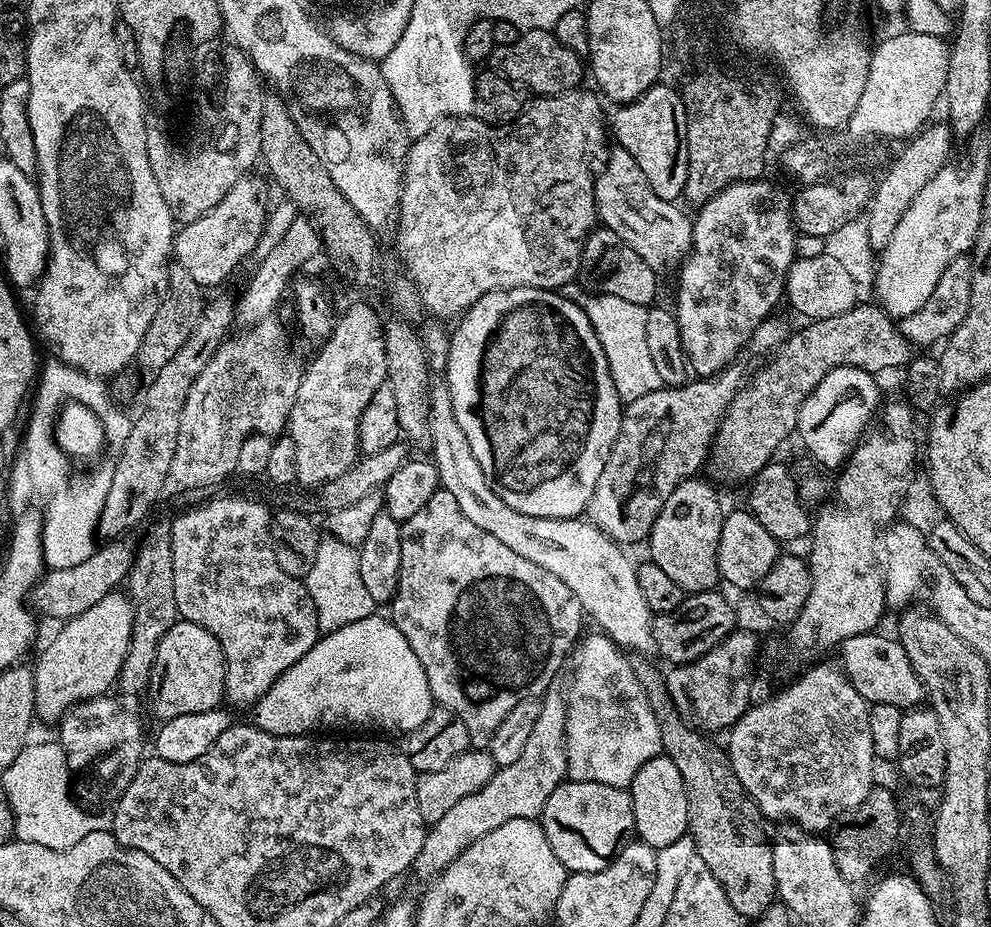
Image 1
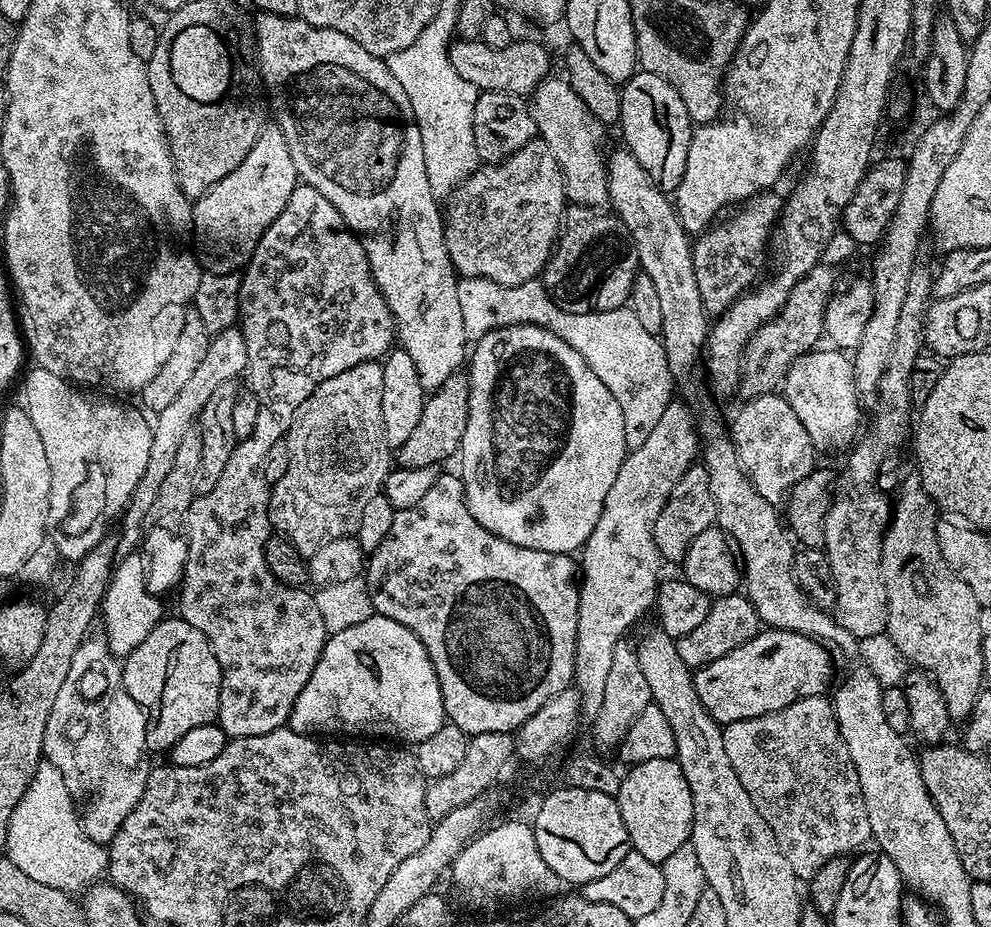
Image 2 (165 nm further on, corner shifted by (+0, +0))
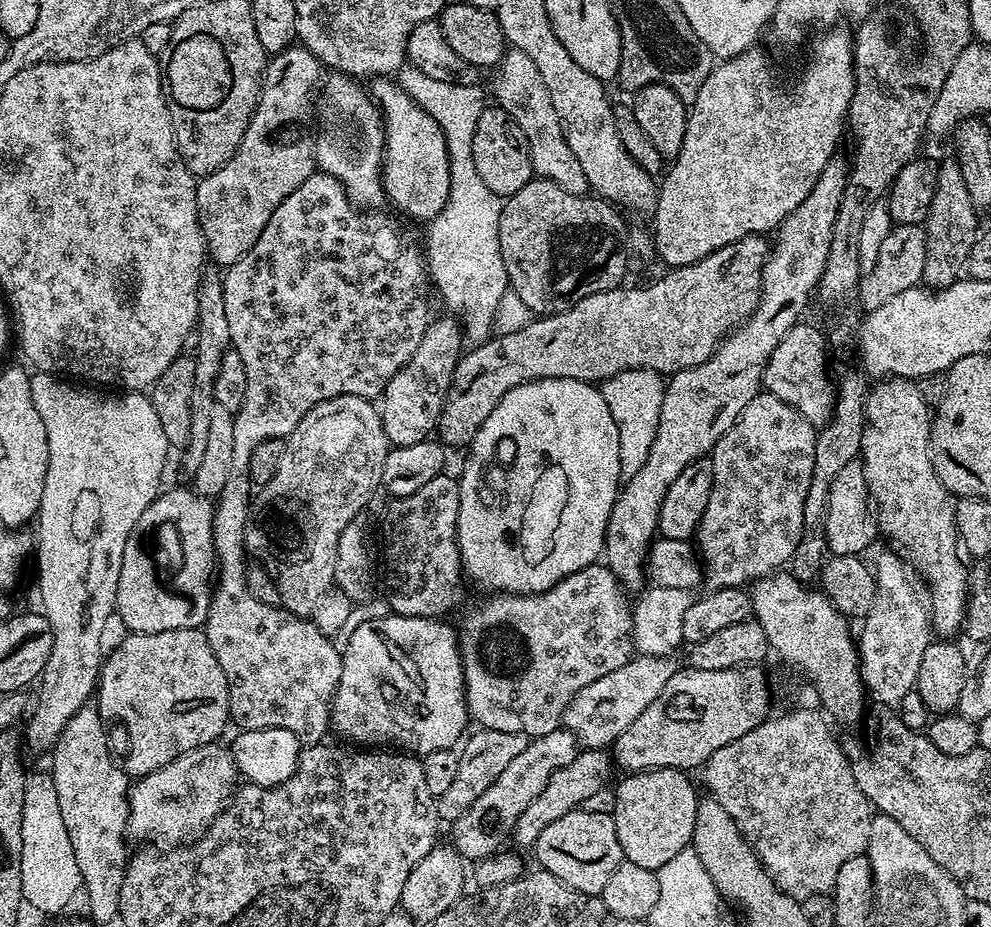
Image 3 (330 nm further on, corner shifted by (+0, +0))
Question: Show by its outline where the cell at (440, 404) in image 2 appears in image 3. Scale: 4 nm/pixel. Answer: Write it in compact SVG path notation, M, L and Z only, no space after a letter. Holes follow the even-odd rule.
M764 234L747 236L722 246L722 250L714 250L698 262L665 271L665 276L654 281L649 288L621 286L602 294L590 294L590 298L574 302L572 308L532 318L526 326L514 333L499 333L484 344L469 347L461 355L450 382L450 390L444 399L444 409L438 425L439 439L449 449L467 449L478 434L482 422L490 418L490 410L502 402L511 388L530 380L556 377L603 382L619 372L632 369L671 374L706 362L715 354L719 344L744 321L749 320L760 305L762 270L769 258L769 237Z

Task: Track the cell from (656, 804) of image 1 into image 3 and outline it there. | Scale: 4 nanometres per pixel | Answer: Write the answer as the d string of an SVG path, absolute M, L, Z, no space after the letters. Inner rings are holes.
M651 768L645 772L625 775L624 781L616 788L616 801L610 807L610 815L618 830L618 842L624 851L624 859L634 862L634 866L646 866L659 870L678 854L678 850L689 847L694 834L694 818L698 795L687 771L679 768Z

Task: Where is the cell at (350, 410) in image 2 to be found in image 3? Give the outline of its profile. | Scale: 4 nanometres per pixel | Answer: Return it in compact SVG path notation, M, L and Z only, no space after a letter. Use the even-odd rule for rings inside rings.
M341 394L341 396L318 402L318 406L311 408L302 418L302 422L298 422L298 426L294 426L292 433L284 440L284 445L286 451L282 453L278 474L274 474L274 478L270 478L270 482L263 484L255 493L254 503L250 509L248 532L244 535L244 547L248 549L253 561L265 560L272 567L272 572L276 575L276 588L280 591L279 603L296 616L308 618L311 617L318 598L322 598L322 594L326 594L335 585L338 542L342 538L342 530L346 530L346 526L350 526L352 519L365 511L370 494L382 485L382 466L386 466L386 454L390 445L386 438L386 430L382 426L379 407L369 397L355 396L354 394Z

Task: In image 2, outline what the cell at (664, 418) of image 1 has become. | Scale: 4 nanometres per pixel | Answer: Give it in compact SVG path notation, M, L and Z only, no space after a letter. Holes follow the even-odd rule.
M823 262L812 267L810 271L799 280L797 286L790 292L790 297L782 306L782 310L770 322L762 325L758 331L750 338L750 342L744 348L744 359L740 361L740 386L739 395L745 401L753 400L759 396L766 396L775 393L777 389L784 383L784 376L790 370L799 356L806 355L807 352L813 351L817 347L816 344L822 340L824 336L824 311L829 301L835 295L836 274L833 265L827 265Z

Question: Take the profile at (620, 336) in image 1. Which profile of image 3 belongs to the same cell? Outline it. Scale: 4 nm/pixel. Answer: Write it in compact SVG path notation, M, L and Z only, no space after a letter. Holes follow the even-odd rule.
M632 369L619 372L611 379L603 381L600 389L610 414L614 417L619 432L619 464L625 477L633 476L642 468L657 433L658 416L661 413L665 381L663 377L648 369Z

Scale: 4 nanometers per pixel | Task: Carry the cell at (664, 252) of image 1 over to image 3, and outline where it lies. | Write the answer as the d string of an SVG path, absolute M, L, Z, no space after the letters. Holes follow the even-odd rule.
M509 47L504 59L495 69L496 85L492 92L496 95L495 103L504 108L522 126L528 139L528 155L532 157L532 171L537 177L553 180L562 190L570 190L570 194L585 195L589 191L586 174L582 174L582 166L578 166L578 158L570 150L564 140L564 131L560 125L558 114L550 102L550 94L542 82L542 74L538 74L538 66L522 50Z

